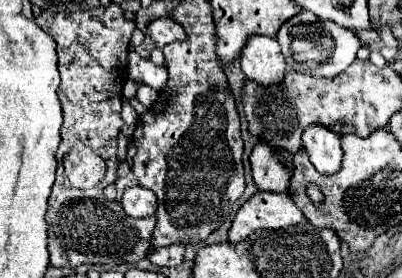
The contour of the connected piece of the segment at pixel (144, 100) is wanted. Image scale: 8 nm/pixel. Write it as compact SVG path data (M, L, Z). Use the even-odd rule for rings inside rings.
M133 80L135 82L135 86L137 86L137 100L145 106L145 108L149 108L155 100L157 100L157 90L153 90L151 86L147 86L147 84L143 84L143 82L139 82L139 80Z

